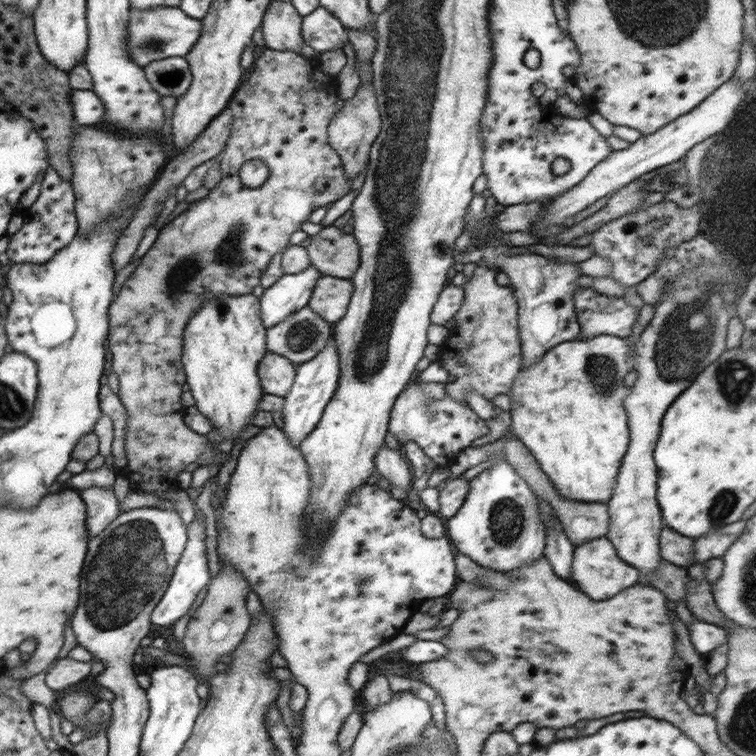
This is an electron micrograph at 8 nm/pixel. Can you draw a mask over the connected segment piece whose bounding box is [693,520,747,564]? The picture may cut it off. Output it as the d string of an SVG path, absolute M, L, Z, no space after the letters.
M747 521L734 522L720 529L712 530L700 539L694 539L694 564L721 558L726 550L746 531Z

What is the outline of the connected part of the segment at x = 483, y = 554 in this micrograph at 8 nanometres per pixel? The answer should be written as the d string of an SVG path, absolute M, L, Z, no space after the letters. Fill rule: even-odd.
M503 457L470 480L470 491L458 513L448 520L447 537L454 551L496 572L513 572L516 567L544 556L546 528L541 522L539 500L528 483Z

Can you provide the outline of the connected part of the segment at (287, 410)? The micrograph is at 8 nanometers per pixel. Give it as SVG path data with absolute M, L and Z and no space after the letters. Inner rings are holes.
M330 338L326 347L316 354L314 358L296 366L296 376L290 388L290 392L284 396L285 403L281 411L284 421L282 432L292 441L292 445L300 447L302 439L316 428L326 408L326 404L332 400L338 380L340 380L340 355L336 349L336 340Z

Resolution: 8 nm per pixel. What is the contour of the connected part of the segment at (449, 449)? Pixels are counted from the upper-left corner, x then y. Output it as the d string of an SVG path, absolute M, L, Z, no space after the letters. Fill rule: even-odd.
M416 376L395 400L388 430L401 444L406 441L416 443L440 467L452 465L461 451L474 440L490 434L484 419L476 415L468 405L448 396L446 383L424 384Z

